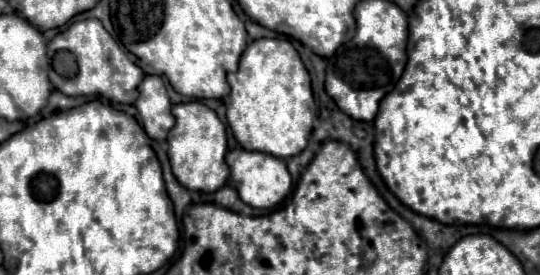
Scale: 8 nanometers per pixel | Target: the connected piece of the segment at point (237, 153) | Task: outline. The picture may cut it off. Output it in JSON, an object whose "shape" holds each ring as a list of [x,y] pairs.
{"shape":[[[236,147],[228,151],[226,163],[230,165],[230,177],[232,185],[238,191],[240,199],[252,207],[276,207],[286,199],[286,195],[292,189],[292,177],[288,173],[286,163],[280,157],[270,157],[270,153],[258,153],[258,151],[246,151],[242,147]]]}

